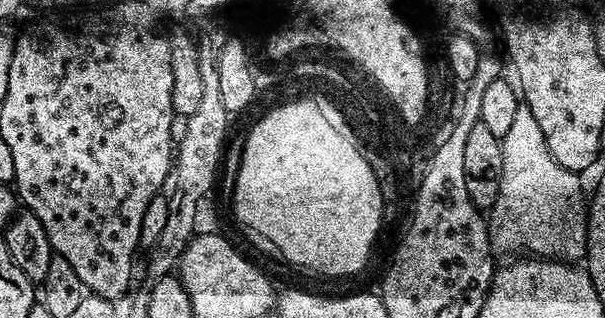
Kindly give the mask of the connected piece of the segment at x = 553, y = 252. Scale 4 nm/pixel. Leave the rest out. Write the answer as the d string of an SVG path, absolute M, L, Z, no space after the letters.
M523 104L518 108L513 124L506 132L506 136L500 139L502 144L502 188L498 192L498 200L490 208L490 221L488 225L488 236L493 251L501 250L504 254L516 254L519 250L528 250L529 255L545 260L559 260L569 264L576 264L587 255L588 252L588 216L586 213L586 190L580 187L581 175L575 170L567 170L562 168L562 164L558 164L558 160L554 160L554 156L550 156L550 148L546 144L546 136L542 136L542 128L538 124L538 120L534 120L534 112L530 112L530 108Z

